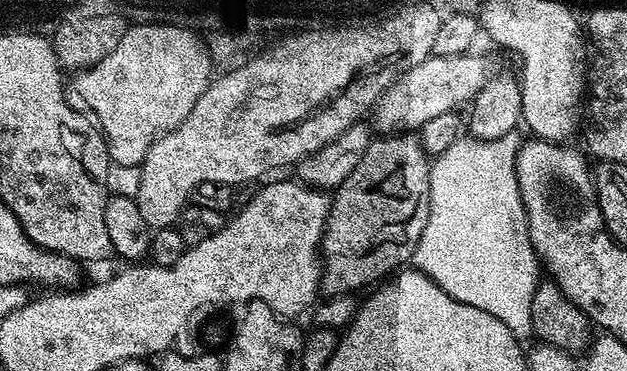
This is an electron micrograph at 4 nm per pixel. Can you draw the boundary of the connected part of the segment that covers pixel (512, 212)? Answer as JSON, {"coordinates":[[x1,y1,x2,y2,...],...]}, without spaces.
{"coordinates":[[516,133,503,136,499,140,479,140,462,136,447,148,447,152,436,155,432,159,429,168,429,215,427,216,427,224,423,228,423,236,419,236,419,244,415,248,411,262,416,269,424,272,431,280,435,280,435,284,439,284,439,288,443,288,443,292,447,292,447,296,451,296,463,304,471,304,471,308,483,308,483,312,491,312,491,316,495,316,495,320,503,320,503,324,507,324,507,328,511,328,511,332,518,340,526,340,525,338,532,339,534,337,531,300,539,285,539,277,537,278,539,259,529,242,529,231,525,228,525,210,521,206,521,197,517,187,515,173,515,151,519,146,519,138,517,137]]}

